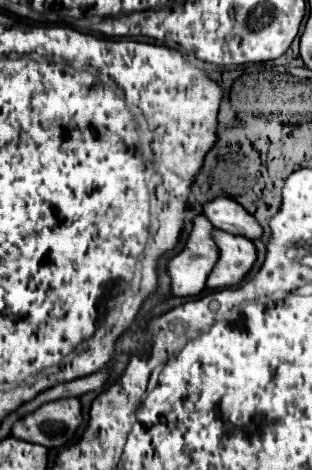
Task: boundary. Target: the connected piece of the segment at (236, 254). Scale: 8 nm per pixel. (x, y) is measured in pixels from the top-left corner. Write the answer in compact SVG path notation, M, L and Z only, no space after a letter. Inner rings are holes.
M215 232L219 244L219 260L207 280L209 288L229 288L239 284L257 260L257 248L245 236L231 236L227 232Z

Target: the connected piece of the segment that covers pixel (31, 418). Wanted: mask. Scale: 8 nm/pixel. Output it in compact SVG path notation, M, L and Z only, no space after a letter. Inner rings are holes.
M63 398L43 404L35 414L25 416L13 426L13 436L47 448L61 448L75 440L83 424L79 398Z

